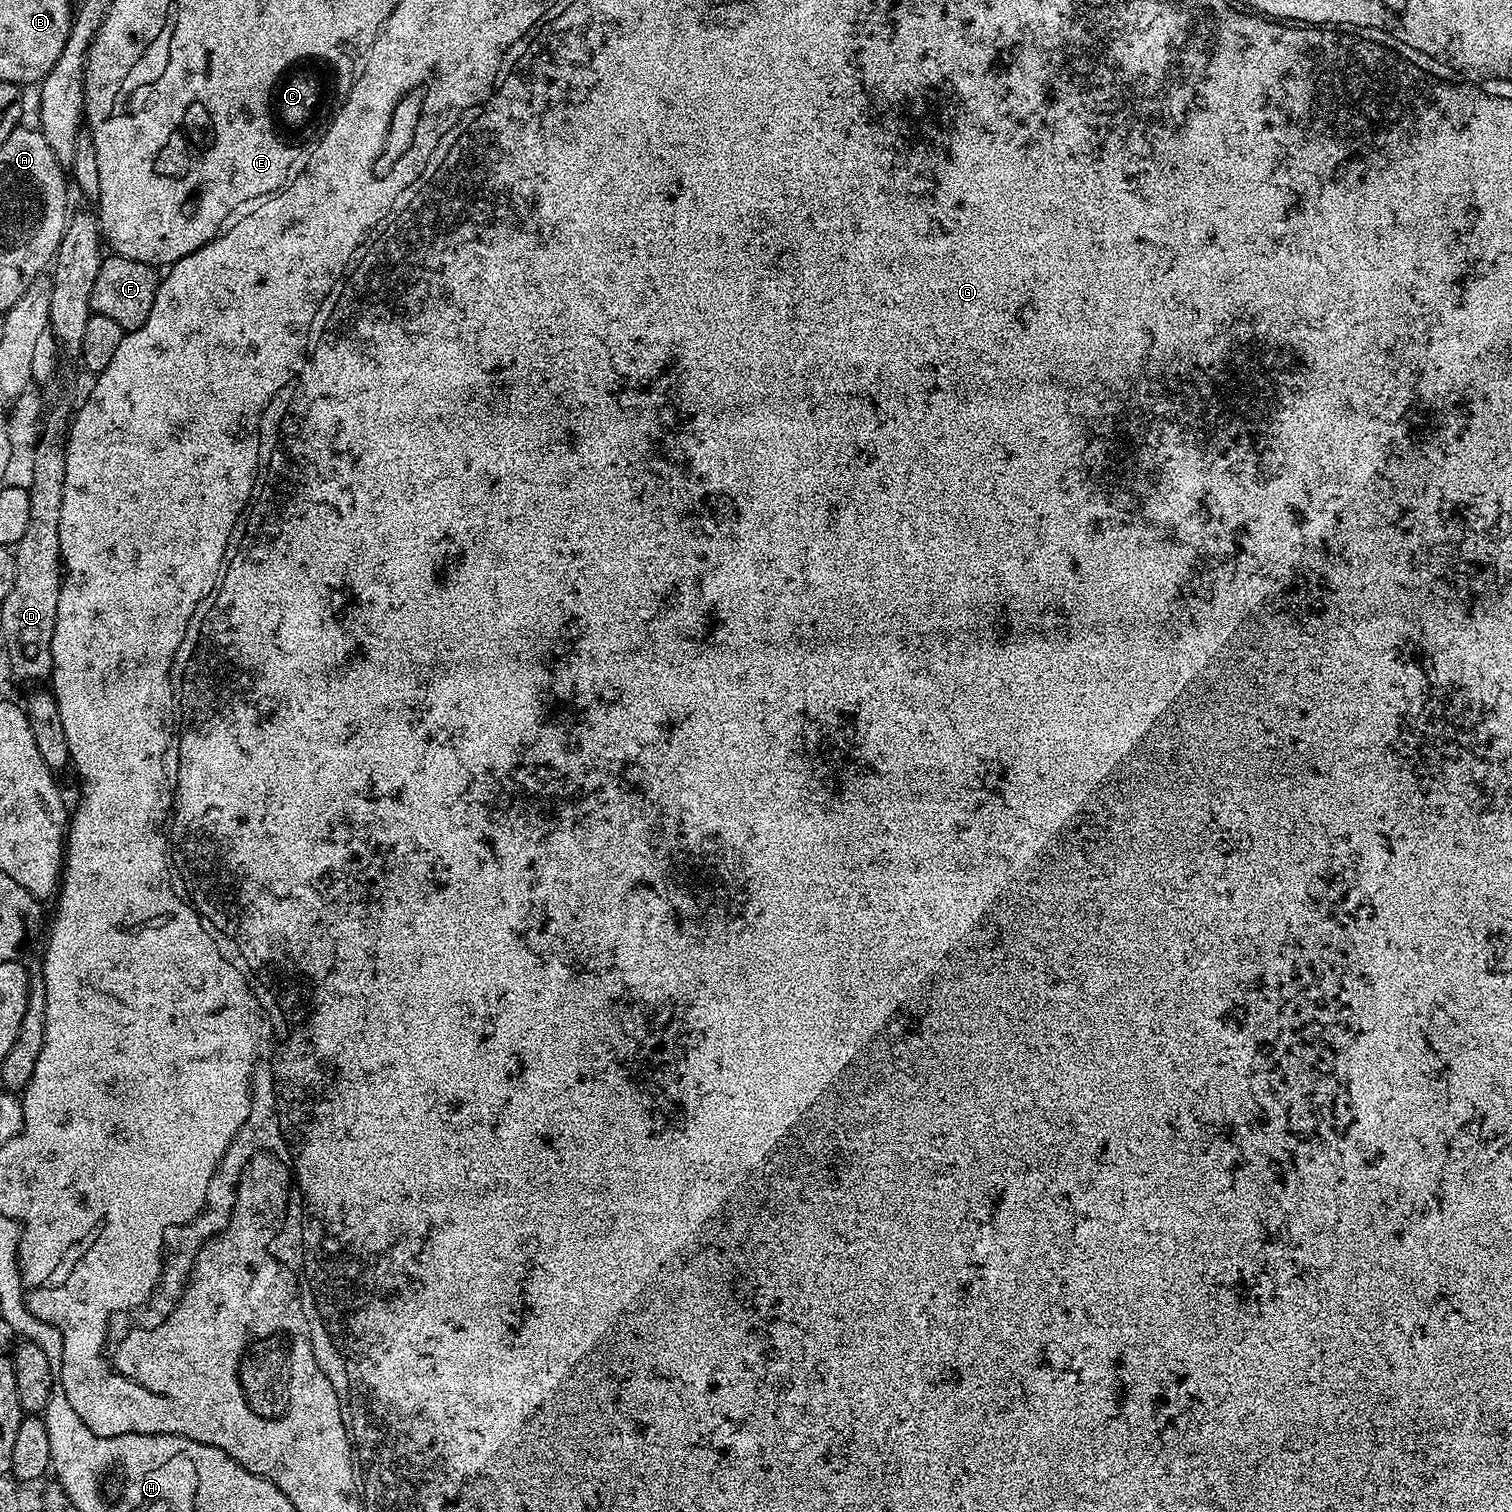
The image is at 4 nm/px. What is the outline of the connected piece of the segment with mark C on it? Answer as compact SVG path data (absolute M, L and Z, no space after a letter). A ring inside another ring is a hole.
M318 54L300 56L298 62L289 66L286 72L276 72L272 88L268 88L268 121L276 125L276 133L284 148L292 148L292 152L301 157L305 155L305 145L298 142L296 132L302 131L311 122L315 112L335 113L342 96L336 87L348 79L345 72L340 72L340 64L336 64L332 56Z

